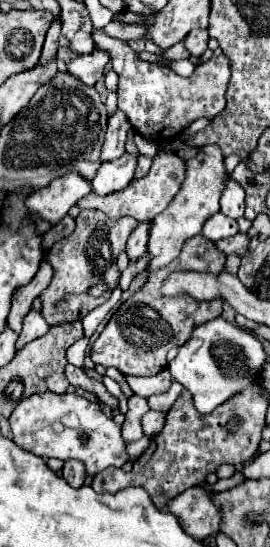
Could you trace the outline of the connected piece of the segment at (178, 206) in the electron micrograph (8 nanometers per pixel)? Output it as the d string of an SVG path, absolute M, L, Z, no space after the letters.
M216 144L200 148L194 158L186 160L186 178L182 182L180 192L168 204L168 208L152 220L150 240L148 240L148 252L152 254L152 260L148 264L148 272L164 268L168 262L178 258L178 252L182 250L184 242L202 232L204 222L220 210L220 196L224 192L226 180L228 172L224 166L224 154Z

